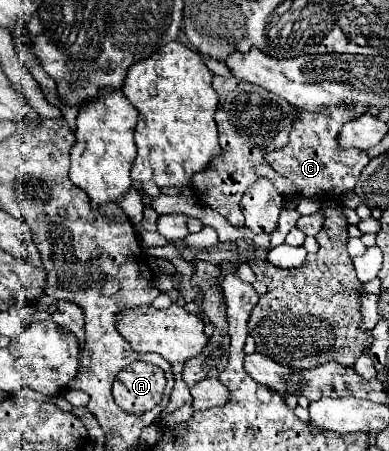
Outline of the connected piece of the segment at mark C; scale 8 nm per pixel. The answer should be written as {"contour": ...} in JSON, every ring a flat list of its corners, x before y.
{"contour":[[338,103,322,107,320,111,296,109,296,119,290,131,290,139,282,149,266,153,266,161,274,171,288,177,300,195,314,197,318,201,338,201,346,191,352,191,360,171,368,165,370,157,358,148,340,149,336,137,346,121,362,117,370,105,366,103]]}

